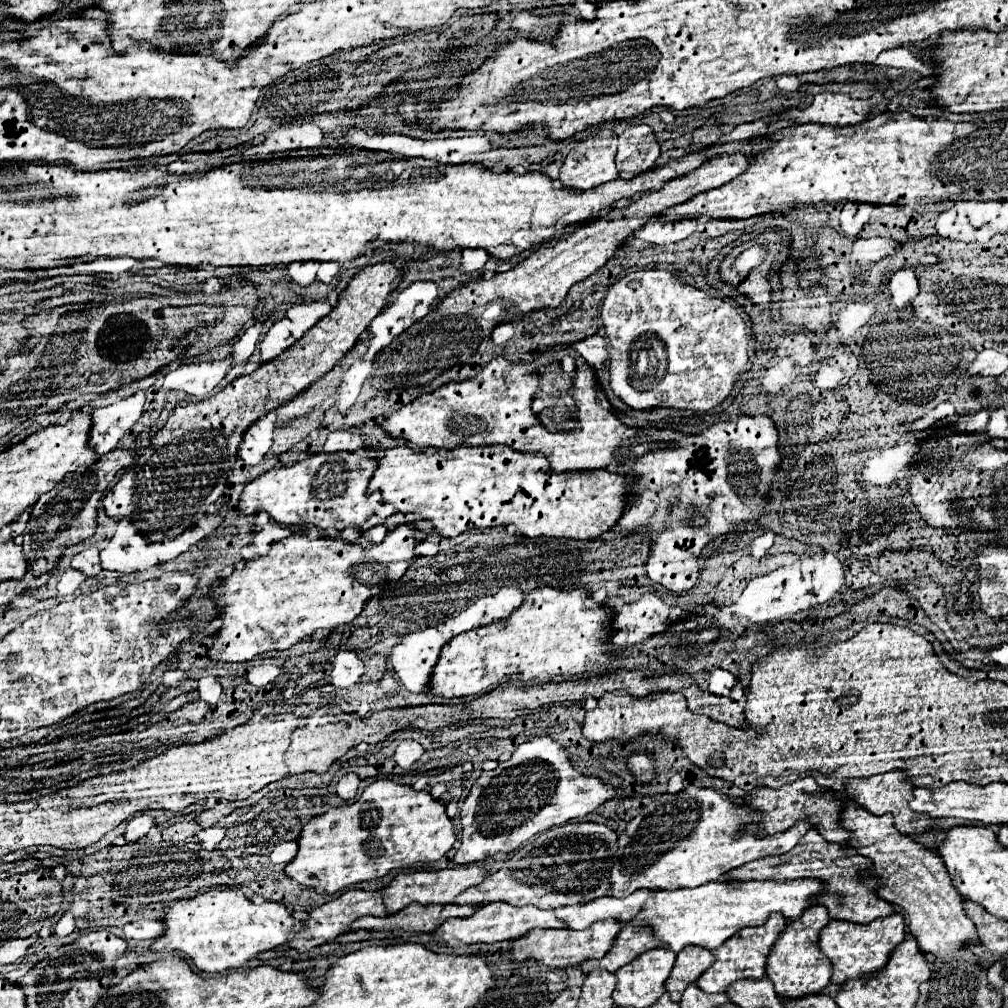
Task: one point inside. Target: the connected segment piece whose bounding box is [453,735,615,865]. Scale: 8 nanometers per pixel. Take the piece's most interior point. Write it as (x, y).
(537, 788)

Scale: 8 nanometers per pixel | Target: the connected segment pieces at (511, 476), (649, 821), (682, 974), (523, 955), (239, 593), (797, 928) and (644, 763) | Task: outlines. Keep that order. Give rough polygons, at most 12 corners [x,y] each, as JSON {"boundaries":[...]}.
{"boundaries":[[[507,445],[367,449],[369,491],[441,537],[595,539],[631,475]],[[723,791],[661,793],[619,833],[611,895],[791,851]],[[687,947],[665,983],[679,1003],[685,987],[713,965],[713,953]],[[617,919],[583,931],[533,929],[511,945],[513,961],[547,967],[601,959],[621,931]],[[411,525],[363,547],[293,533],[213,587],[213,661],[351,623],[409,569]],[[815,903],[767,957],[779,997],[819,993],[833,965],[817,947],[831,917]],[[645,753],[629,757],[629,769],[641,783],[655,775]]]}

